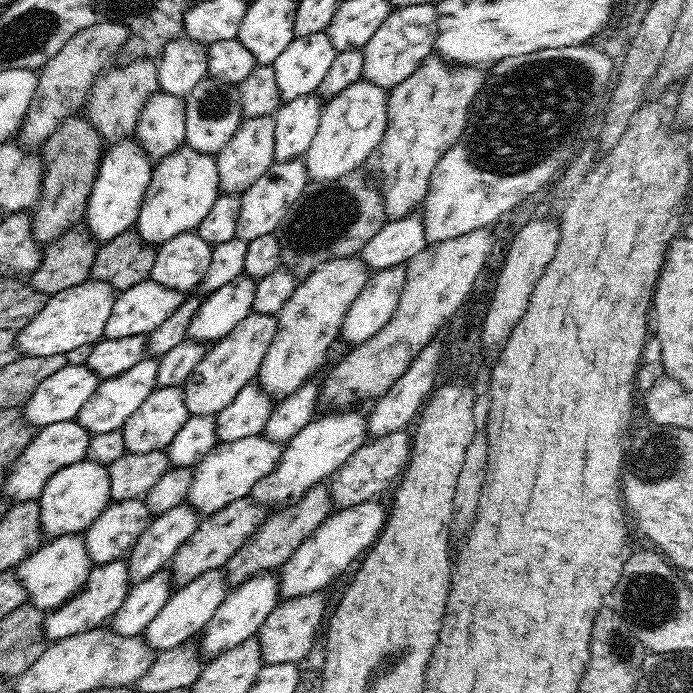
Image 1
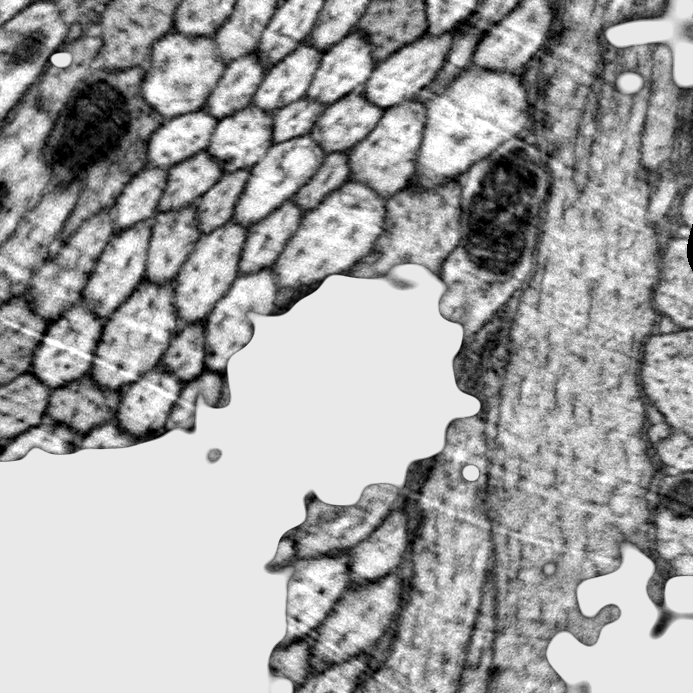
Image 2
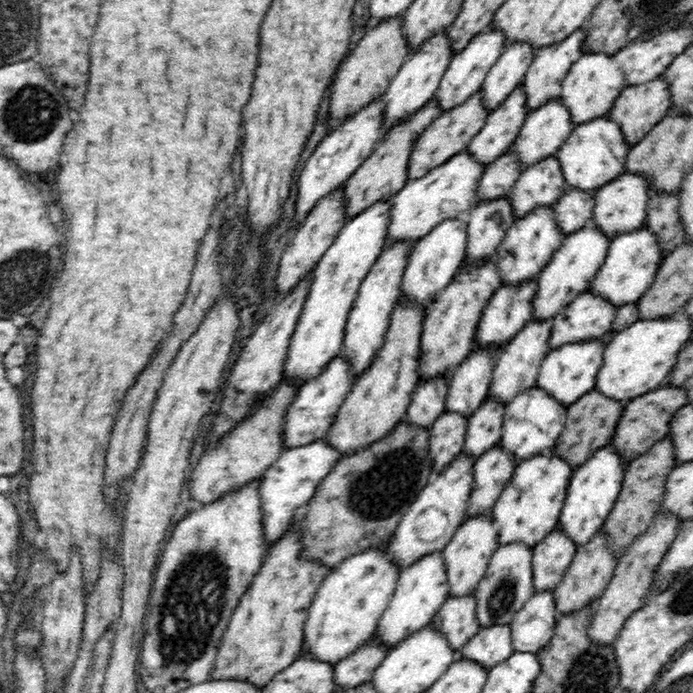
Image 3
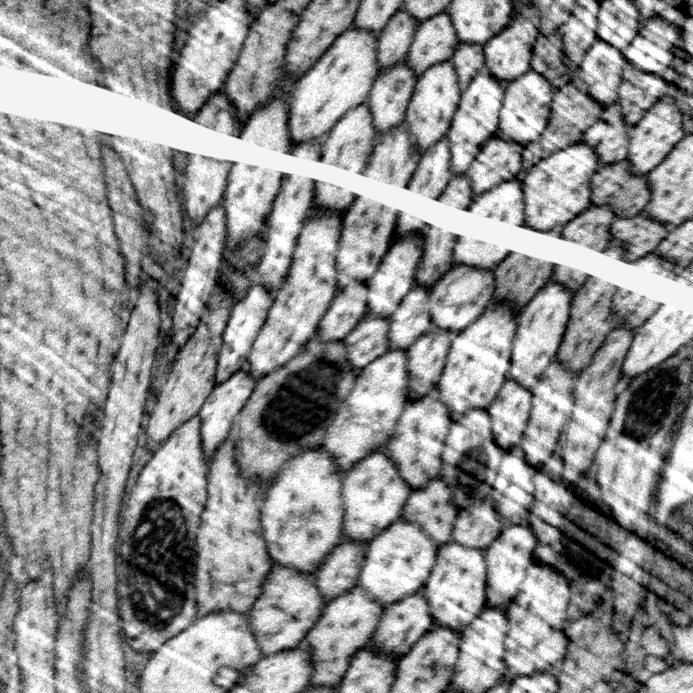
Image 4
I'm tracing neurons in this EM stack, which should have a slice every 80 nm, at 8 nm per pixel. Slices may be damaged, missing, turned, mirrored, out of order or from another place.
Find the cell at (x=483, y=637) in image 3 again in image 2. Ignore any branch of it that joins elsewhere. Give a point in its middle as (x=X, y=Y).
(x=188, y=180)

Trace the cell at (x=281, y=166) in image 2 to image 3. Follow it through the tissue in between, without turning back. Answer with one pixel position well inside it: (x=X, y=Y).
(x=409, y=669)

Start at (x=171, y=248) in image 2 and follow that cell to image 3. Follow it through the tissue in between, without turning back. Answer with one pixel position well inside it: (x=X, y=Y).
(x=508, y=582)

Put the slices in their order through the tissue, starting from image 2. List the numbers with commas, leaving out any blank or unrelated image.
2, 1, 4, 3

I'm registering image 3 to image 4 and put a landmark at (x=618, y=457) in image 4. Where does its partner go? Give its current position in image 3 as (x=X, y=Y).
(x=653, y=621)

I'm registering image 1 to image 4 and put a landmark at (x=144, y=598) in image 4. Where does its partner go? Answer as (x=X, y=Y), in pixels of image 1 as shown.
(x=573, y=90)

